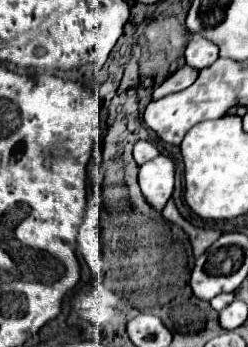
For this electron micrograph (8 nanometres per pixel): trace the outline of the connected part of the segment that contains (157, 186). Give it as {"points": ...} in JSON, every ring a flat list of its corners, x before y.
{"points":[[158,155,140,167,138,185,142,197,152,211,162,211,174,189,174,163,166,155]]}

